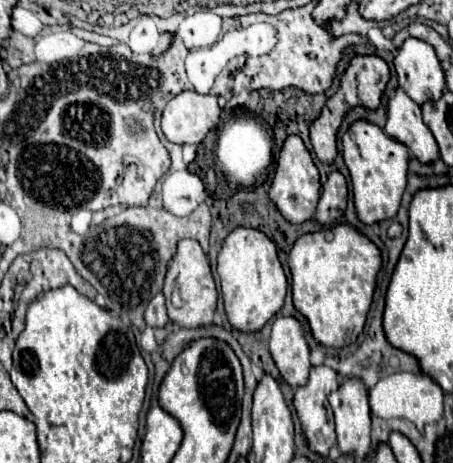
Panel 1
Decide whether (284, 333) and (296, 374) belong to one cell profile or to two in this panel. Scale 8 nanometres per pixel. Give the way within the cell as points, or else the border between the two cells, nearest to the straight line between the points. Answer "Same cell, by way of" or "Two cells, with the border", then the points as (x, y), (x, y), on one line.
Same cell, by way of (294, 363)

